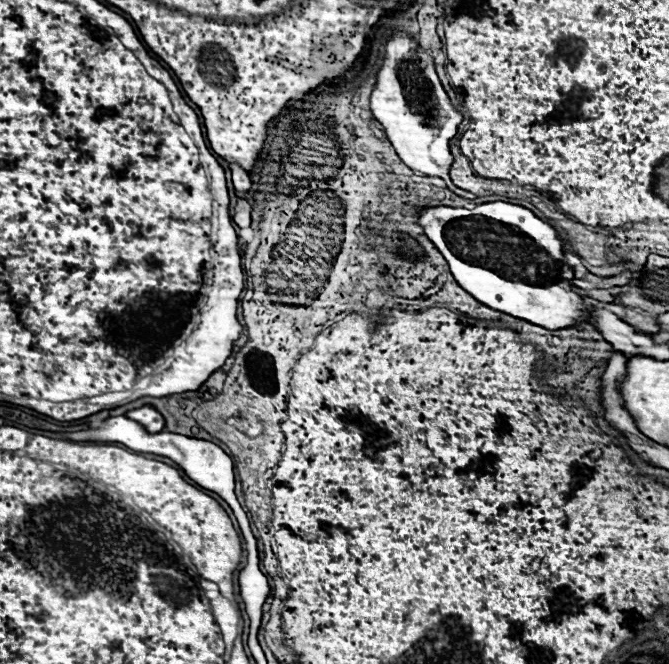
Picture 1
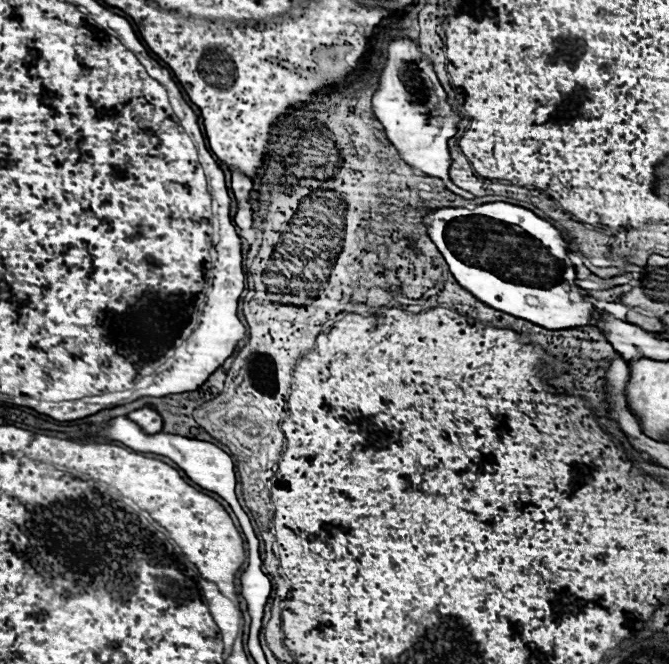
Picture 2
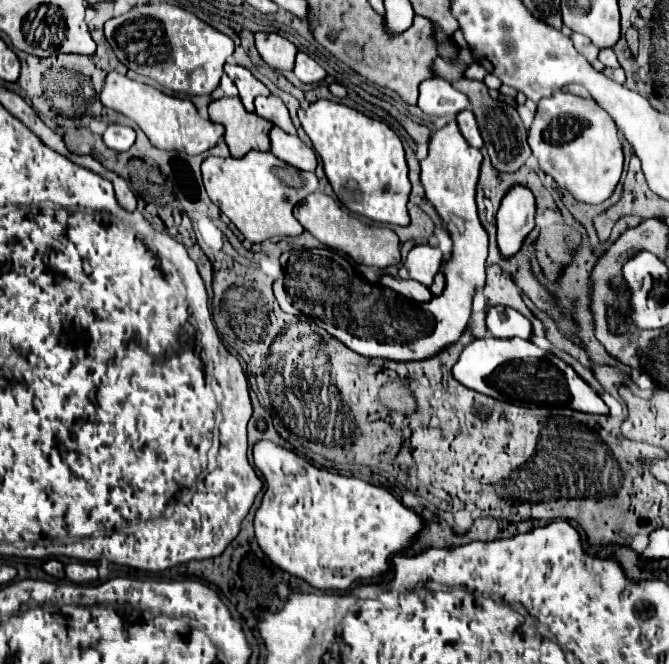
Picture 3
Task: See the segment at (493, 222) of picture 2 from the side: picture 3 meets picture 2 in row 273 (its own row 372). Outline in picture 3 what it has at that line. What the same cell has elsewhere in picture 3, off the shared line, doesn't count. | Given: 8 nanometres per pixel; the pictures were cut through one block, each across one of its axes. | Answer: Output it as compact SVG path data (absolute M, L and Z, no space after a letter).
M522 338L472 340L452 366L452 376L462 386L490 398L526 408L574 408L576 412L608 414L604 400L560 358Z

